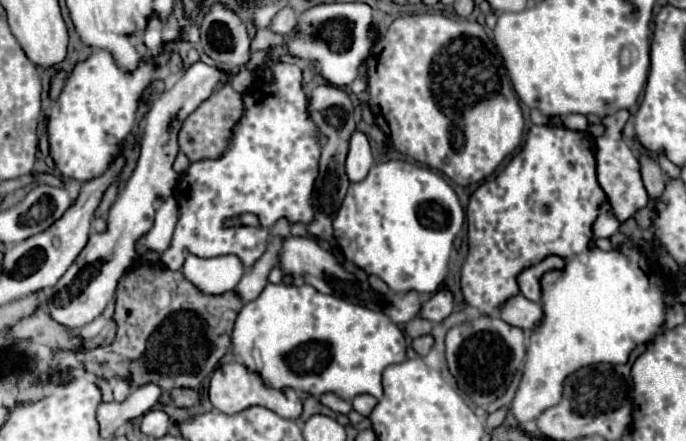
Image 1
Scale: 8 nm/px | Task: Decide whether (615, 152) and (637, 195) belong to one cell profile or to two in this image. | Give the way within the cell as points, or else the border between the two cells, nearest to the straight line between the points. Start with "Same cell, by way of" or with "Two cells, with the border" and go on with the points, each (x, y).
Same cell, by way of (629, 174)

